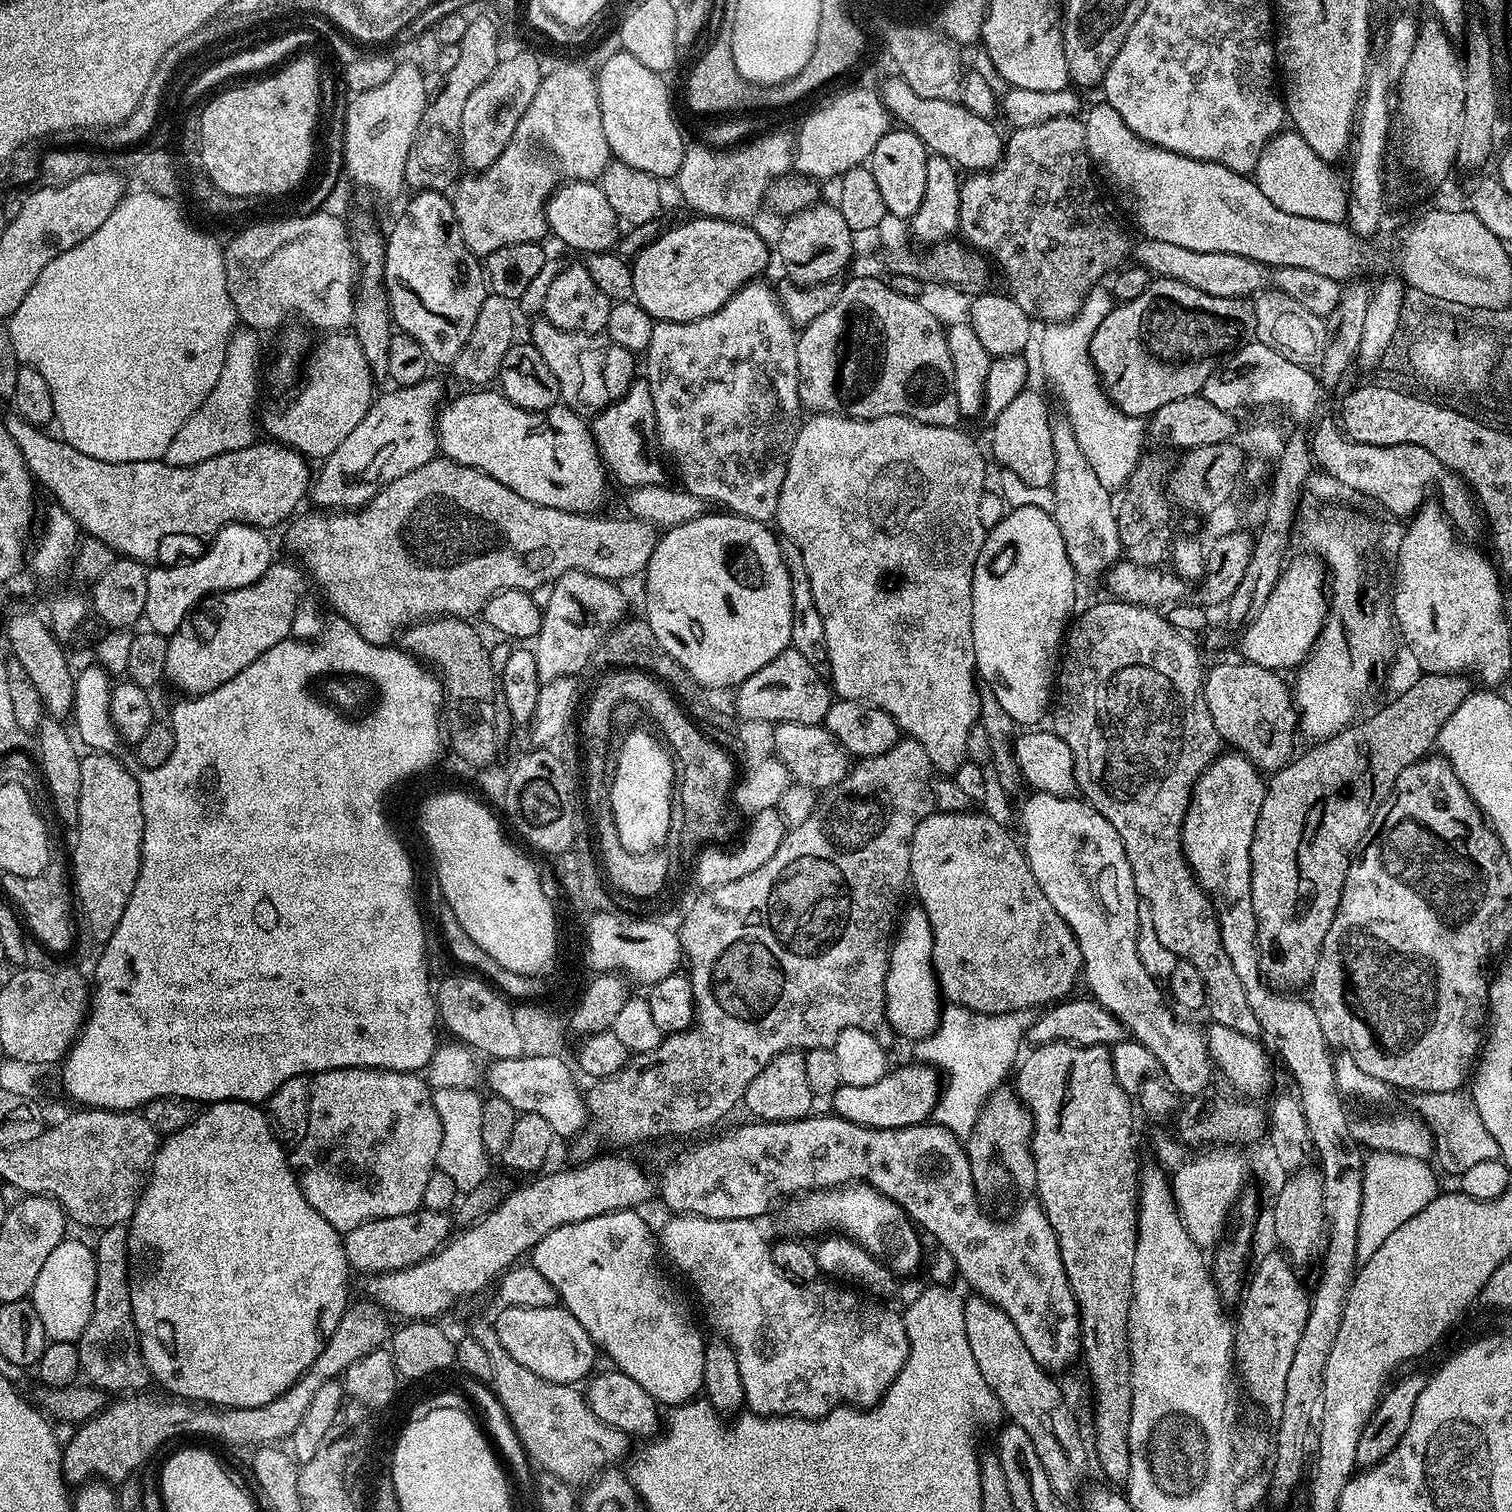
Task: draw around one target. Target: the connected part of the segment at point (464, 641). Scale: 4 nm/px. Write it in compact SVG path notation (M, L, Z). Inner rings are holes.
M437 616L422 620L404 629L399 647L416 657L443 681L450 683L447 695L462 702L484 695L490 698L498 690L498 668L492 665L492 656L484 640L471 628L467 619L458 616Z

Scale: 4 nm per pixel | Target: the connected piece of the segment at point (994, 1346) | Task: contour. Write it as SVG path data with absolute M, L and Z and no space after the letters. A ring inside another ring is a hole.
M972 1294L965 1299L964 1321L970 1350L974 1350L974 1362L978 1362L982 1378L986 1378L996 1395L997 1405L1002 1412L1004 1408L1011 1423L1022 1426L1022 1430L1030 1434L1030 1442L1034 1442L1034 1451L1038 1454L1038 1462L1042 1462L1042 1470L1046 1470L1046 1478L1050 1478L1050 1486L1054 1486L1061 1498L1071 1501L1072 1495L1085 1487L1090 1452L1085 1437L1083 1440L1076 1429L1075 1418L1068 1413L1063 1390L1052 1381L1055 1380L1053 1373L1034 1362L1030 1350L1026 1350L1026 1342L1022 1342L1022 1334L1018 1334L1018 1326L985 1296Z

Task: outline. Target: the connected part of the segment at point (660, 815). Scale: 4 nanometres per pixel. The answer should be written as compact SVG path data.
M632 732L621 742L620 753L617 756L615 753L614 756L614 775L610 780L611 823L617 828L618 837L628 843L628 847L635 849L653 848L653 842L660 840L660 836L670 829L672 808L674 812L674 781L677 779L674 761L669 749L655 735L653 736L648 732Z

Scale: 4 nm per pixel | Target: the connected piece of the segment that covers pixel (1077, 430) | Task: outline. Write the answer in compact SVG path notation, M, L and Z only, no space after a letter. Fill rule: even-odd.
M1097 286L1091 288L1088 291L1088 296L1082 302L1082 306L1078 310L1078 314L1071 316L1069 320L1061 320L1059 322L1052 322L1047 325L1048 328L1044 333L1039 333L1038 344L1040 340L1040 364L1044 367L1044 372L1049 376L1050 379L1056 383L1056 392L1060 395L1060 400L1064 403L1064 408L1062 408L1063 415L1067 416L1070 426L1074 426L1074 438L1078 438L1078 446L1082 446L1082 454L1086 454L1086 462L1090 462L1090 467L1093 468L1094 474L1098 474L1098 482L1102 482L1102 486L1106 486L1110 490L1120 490L1123 489L1124 485L1128 483L1129 478L1132 477L1132 471L1136 469L1137 464L1140 463L1140 458L1142 455L1142 449L1140 447L1144 444L1144 436L1146 440L1146 424L1141 417L1138 416L1127 416L1122 414L1122 410L1118 410L1115 404L1111 404L1108 400L1108 396L1104 393L1104 387L1100 385L1100 378L1096 374L1096 367L1092 365L1092 359L1088 353L1088 347L1090 346L1090 338L1094 334L1094 330L1098 330L1098 326L1102 326L1102 318L1106 318L1106 314L1110 314L1110 310L1114 306L1114 297L1107 287Z

